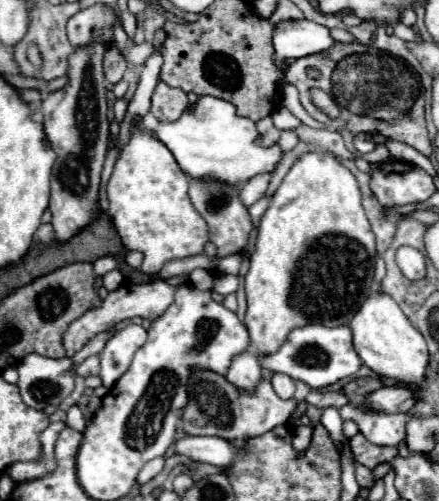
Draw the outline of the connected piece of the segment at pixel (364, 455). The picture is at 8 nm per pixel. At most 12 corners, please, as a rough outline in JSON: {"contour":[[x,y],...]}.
{"contour":[[359,433],[349,439],[353,459],[375,469],[397,457],[397,449],[377,447]]}

